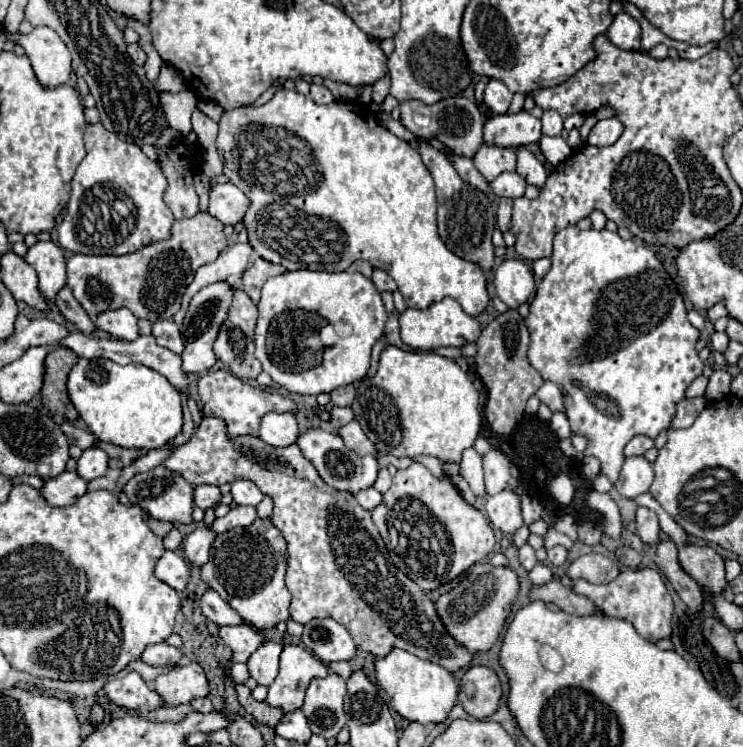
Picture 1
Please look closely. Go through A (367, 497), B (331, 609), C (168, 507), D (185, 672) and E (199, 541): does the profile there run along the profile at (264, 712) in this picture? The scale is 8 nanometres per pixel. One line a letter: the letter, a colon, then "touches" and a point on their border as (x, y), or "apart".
A: apart
B: apart
C: apart
D: apart
E: apart

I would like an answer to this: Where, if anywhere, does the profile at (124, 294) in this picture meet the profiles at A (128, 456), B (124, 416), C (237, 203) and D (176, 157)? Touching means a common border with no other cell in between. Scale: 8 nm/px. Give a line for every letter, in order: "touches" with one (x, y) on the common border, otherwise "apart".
A: apart
B: apart
C: touches (215, 218)
D: touches (188, 217)

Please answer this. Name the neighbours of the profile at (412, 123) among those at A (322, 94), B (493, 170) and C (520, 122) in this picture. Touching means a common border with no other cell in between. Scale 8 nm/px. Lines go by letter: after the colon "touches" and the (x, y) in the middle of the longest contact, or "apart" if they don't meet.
A: apart
B: touches (477, 150)
C: touches (482, 131)

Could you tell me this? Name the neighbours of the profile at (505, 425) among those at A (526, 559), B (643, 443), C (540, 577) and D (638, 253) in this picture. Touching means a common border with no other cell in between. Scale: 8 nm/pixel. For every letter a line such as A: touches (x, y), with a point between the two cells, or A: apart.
A: apart
B: apart
C: apart
D: touches (527, 352)

